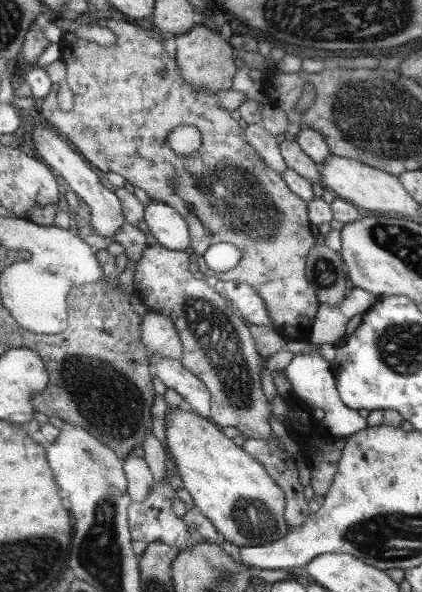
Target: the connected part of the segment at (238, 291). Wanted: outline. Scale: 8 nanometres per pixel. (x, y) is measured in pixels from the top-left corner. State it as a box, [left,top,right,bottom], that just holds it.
[222,281,273,326]

